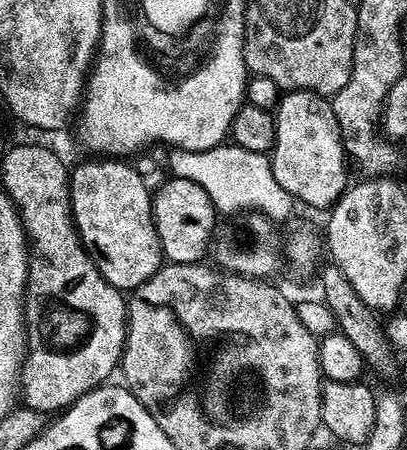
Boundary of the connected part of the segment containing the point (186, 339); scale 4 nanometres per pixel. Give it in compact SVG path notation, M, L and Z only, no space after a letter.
M134 296L133 299L131 297L127 305L127 341L124 343L124 352L121 356L120 372L121 374L123 372L125 383L128 386L131 384L142 386L142 388L128 388L142 404L145 404L145 402L158 402L158 400L174 394L176 388L186 378L186 372L188 372L190 360L192 360L192 347L196 342L169 305L146 302L145 299L139 296Z

